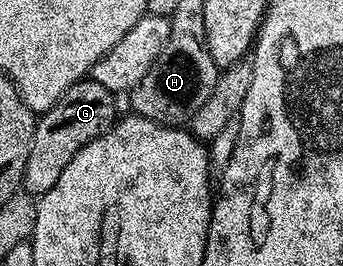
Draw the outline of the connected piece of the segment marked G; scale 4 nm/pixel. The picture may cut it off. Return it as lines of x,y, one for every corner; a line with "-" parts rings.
92,78
71,85
54,108
40,113
21,179
24,191
34,198
47,194
47,190
59,182
67,162
71,162
71,158
75,158
75,154
79,154
87,142
95,142
95,138
102,136
117,119
113,93
107,90
107,86
99,86
99,82

